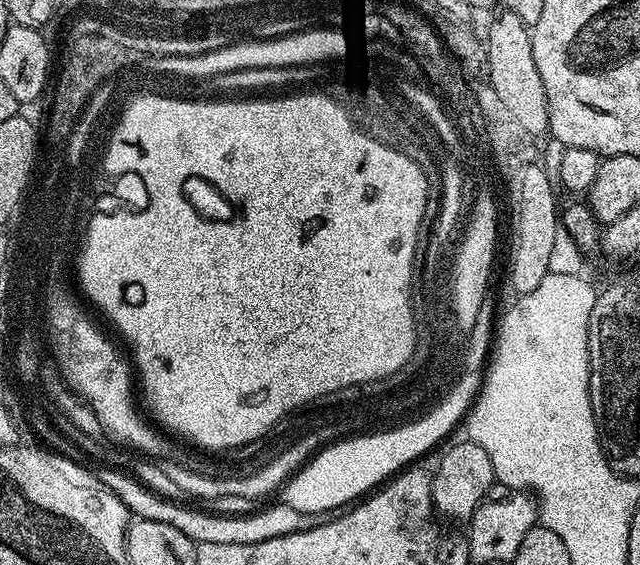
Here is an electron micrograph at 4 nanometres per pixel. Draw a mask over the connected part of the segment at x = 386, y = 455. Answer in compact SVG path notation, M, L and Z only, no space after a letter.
M391 432L391 436L359 434L331 442L327 449L316 451L283 485L282 503L291 504L302 512L334 513L358 501L400 470L414 465L418 456L425 455L438 444L435 436L411 436L411 440L407 440L407 432Z

